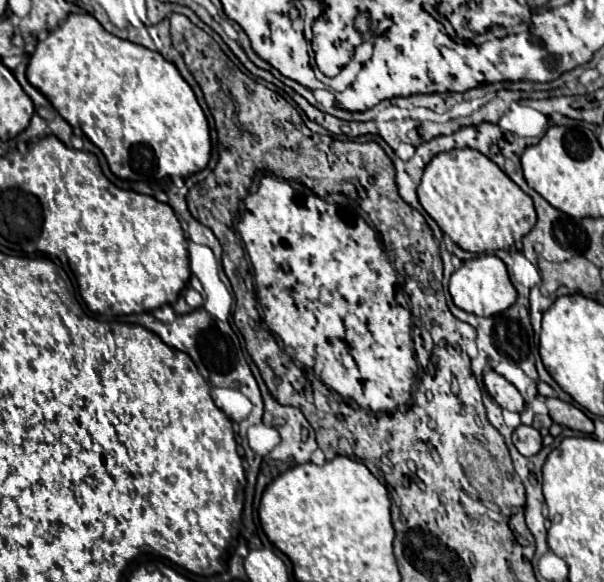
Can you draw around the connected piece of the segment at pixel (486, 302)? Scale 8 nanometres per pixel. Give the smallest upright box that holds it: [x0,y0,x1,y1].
[448,254,516,316]

